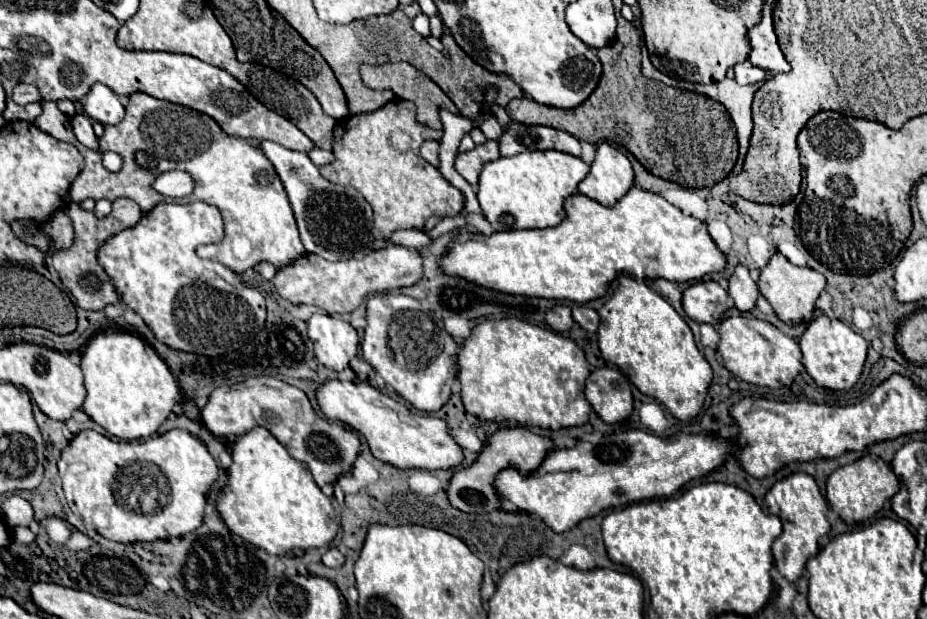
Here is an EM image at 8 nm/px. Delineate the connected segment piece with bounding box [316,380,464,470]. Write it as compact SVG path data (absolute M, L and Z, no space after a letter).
M320 382L316 388L316 400L324 416L328 416L330 420L340 420L352 430L358 430L366 438L370 452L378 460L388 462L396 468L438 470L454 468L464 460L462 450L448 434L448 424L444 420L416 414L404 404L384 396L366 382Z

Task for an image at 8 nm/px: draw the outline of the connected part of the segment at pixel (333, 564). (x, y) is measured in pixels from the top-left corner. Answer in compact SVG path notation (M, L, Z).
M328 548L328 550L324 552L324 556L322 556L322 562L324 562L324 566L328 566L328 568L340 568L340 566L344 564L344 556L342 556L336 548Z

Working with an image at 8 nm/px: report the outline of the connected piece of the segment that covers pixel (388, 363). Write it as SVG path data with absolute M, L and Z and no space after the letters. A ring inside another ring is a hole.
M376 294L368 300L366 322L362 340L364 360L416 410L440 410L448 402L452 382L458 374L458 346L444 330L442 320L434 318L432 312L424 312L422 304L410 296Z

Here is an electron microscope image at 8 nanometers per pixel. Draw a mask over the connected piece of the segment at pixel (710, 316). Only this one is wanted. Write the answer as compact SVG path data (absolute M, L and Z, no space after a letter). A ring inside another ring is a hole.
M700 280L684 290L682 306L684 312L698 324L718 324L722 320L722 314L726 312L726 300L728 292L712 280Z

